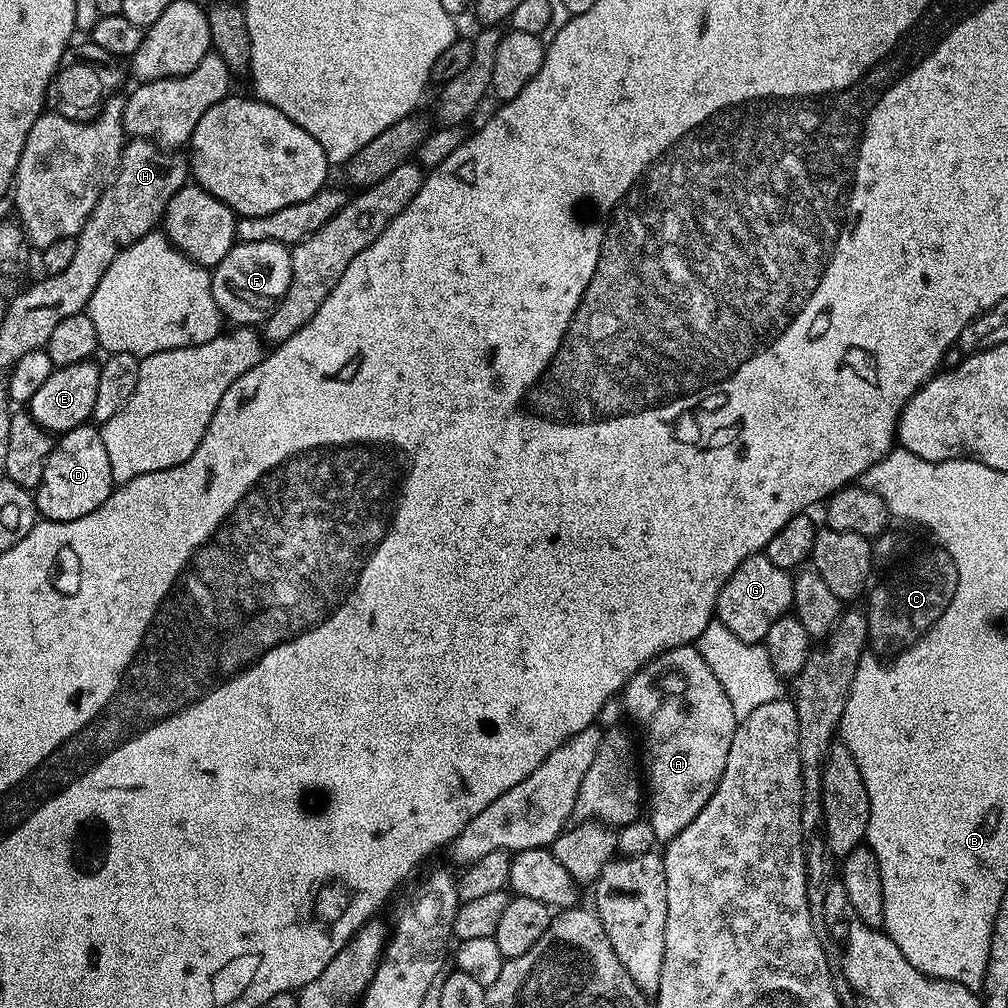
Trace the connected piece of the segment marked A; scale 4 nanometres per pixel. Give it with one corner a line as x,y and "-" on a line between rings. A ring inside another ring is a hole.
683,644
659,652
649,664
643,664
622,689
624,708
632,720
640,723
644,735
642,760
646,765
646,819
654,826
657,841
667,842
678,838
682,830
698,816
698,810
710,802
716,793
722,770
726,770
726,754
736,733
737,718
722,682
714,678
714,670
706,666
699,647

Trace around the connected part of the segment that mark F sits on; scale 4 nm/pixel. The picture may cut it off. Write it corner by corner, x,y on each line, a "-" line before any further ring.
239,242
233,244
231,250
218,262
215,268
211,269
212,293
214,302
220,307
221,313
228,316
236,326
256,326
267,320
268,313
276,307
276,301
281,300
290,286
292,277
292,253
289,245
278,242

